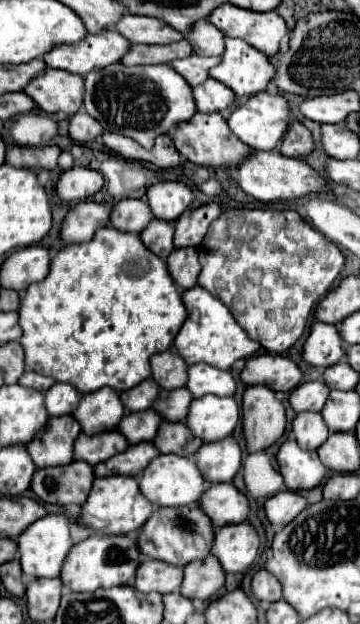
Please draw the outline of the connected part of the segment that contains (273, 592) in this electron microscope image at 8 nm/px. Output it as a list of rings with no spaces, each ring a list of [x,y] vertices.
[[[259,570],[255,576],[253,576],[253,582],[251,582],[251,590],[253,590],[253,596],[257,600],[267,600],[267,602],[277,602],[281,600],[281,582],[267,570]]]

